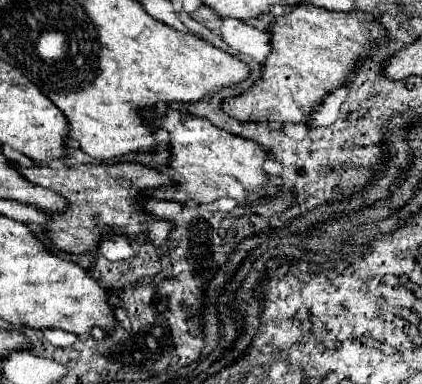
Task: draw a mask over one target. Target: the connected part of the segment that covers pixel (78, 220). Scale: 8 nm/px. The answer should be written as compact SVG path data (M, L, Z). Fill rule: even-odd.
M82 164L72 168L18 166L18 170L32 184L54 190L68 200L68 210L64 214L48 214L50 218L48 236L64 252L88 254L98 248L98 242L102 240L104 234L120 234L126 238L144 236L146 240L154 242L160 248L168 240L168 234L172 232L172 224L168 220L148 214L142 206L146 190L174 184L172 176L168 174L146 168L142 164L114 164L114 166ZM142 224L146 224L146 230L142 228Z

